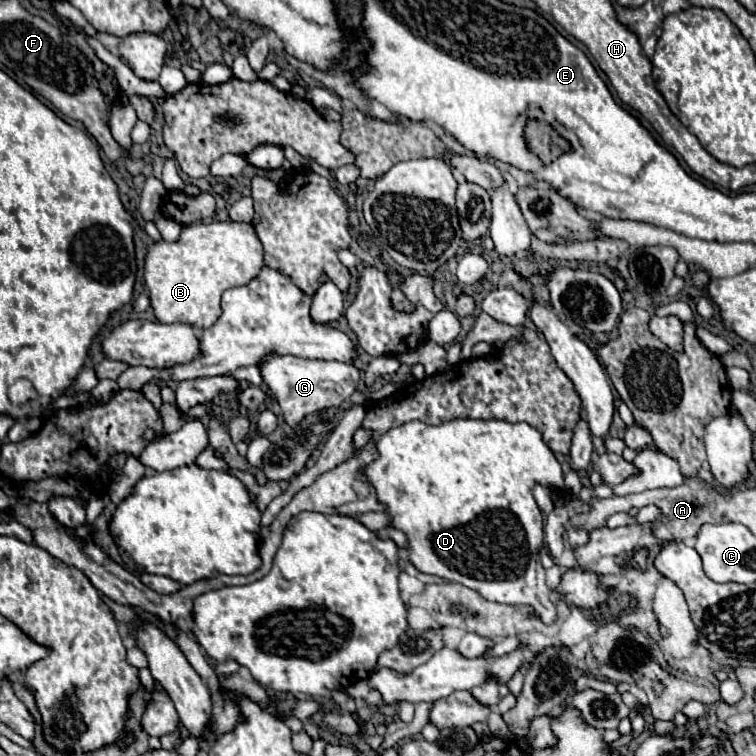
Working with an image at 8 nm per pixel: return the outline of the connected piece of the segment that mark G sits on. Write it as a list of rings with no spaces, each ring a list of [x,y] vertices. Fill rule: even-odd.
[[[270,354],[260,364],[264,382],[274,392],[284,418],[290,426],[298,426],[300,420],[308,414],[316,414],[320,410],[340,406],[344,400],[348,400],[356,384],[360,380],[360,370],[350,362],[328,362],[328,360],[304,360],[296,356],[276,356]]]

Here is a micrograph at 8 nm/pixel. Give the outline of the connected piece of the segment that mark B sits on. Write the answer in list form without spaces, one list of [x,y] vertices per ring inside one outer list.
[[[198,222],[184,226],[178,242],[162,240],[148,248],[144,282],[160,322],[186,322],[196,328],[210,328],[222,314],[222,292],[248,284],[260,274],[262,266],[262,242],[251,223]]]

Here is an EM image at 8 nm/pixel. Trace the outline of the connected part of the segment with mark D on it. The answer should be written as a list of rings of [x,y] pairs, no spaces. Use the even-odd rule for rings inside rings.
[[[414,420],[414,422],[406,422],[398,428],[392,428],[390,432],[386,432],[378,444],[376,444],[380,456],[378,460],[374,460],[368,468],[366,468],[366,474],[368,474],[368,480],[370,484],[376,488],[376,494],[378,494],[378,500],[382,504],[388,506],[388,512],[390,516],[394,518],[394,528],[402,530],[406,536],[408,536],[408,558],[410,562],[420,570],[420,572],[426,572],[426,574],[436,574],[444,580],[450,580],[450,582],[460,582],[476,592],[480,592],[486,600],[492,600],[492,602],[500,602],[500,604],[510,604],[510,606],[516,606],[516,604],[528,604],[532,606],[538,614],[540,614],[540,620],[544,624],[554,624],[556,622],[556,606],[554,602],[548,598],[548,586],[546,586],[546,576],[544,576],[544,568],[540,564],[540,546],[542,546],[542,526],[544,526],[544,518],[542,518],[542,512],[532,496],[532,488],[536,484],[540,486],[546,486],[546,488],[564,488],[564,476],[562,476],[562,468],[560,468],[560,462],[556,460],[554,452],[546,446],[546,442],[542,440],[542,434],[532,428],[530,424],[510,424],[510,422],[504,422],[504,420],[450,420],[450,422],[444,422],[440,426],[428,426],[420,420]]]

